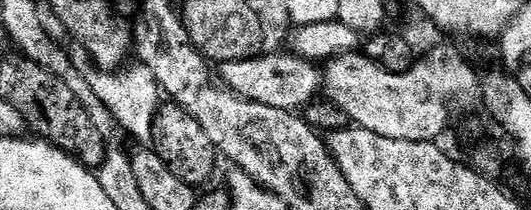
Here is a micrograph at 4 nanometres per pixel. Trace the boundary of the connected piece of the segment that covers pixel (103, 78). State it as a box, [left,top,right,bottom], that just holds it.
[71,47,163,143]

